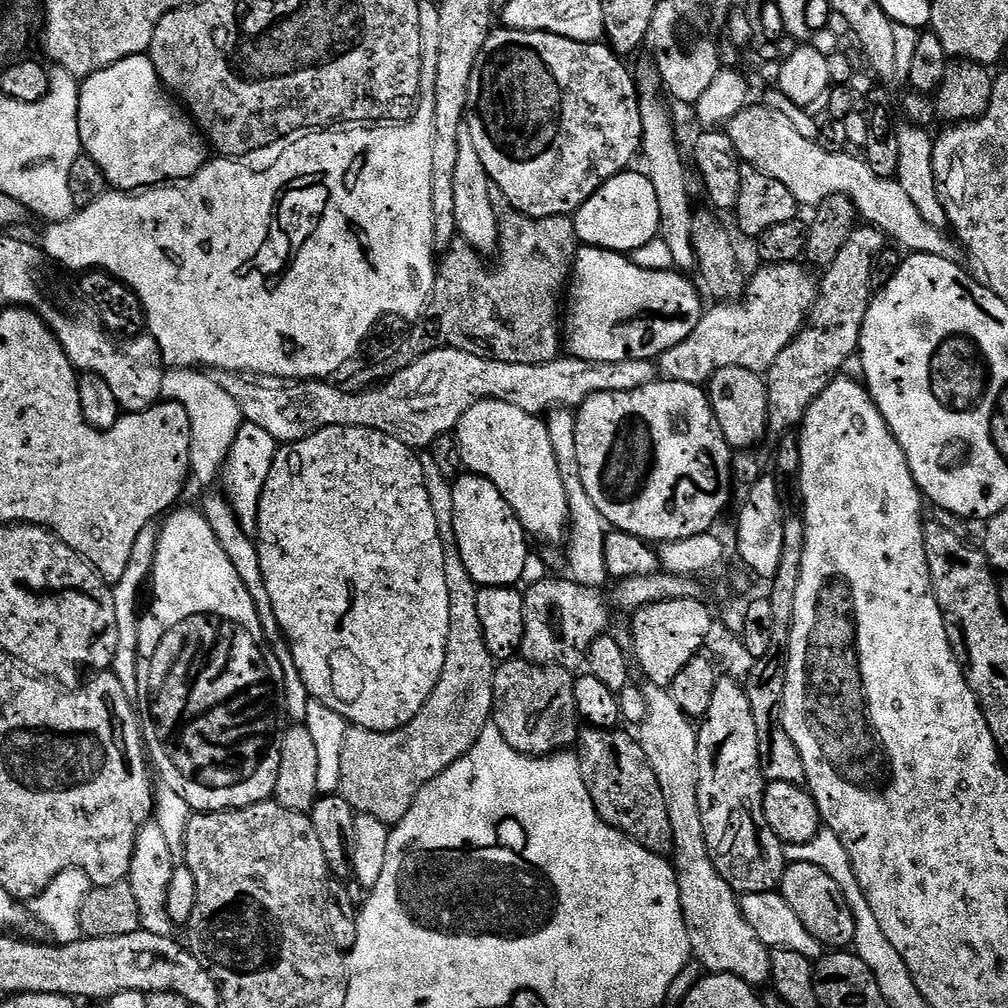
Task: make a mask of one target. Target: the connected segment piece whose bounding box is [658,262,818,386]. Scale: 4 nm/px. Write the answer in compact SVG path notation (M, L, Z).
M803 263L770 264L751 273L744 299L720 302L709 307L700 317L698 326L686 342L678 342L658 357L661 377L707 385L719 368L745 368L751 372L767 373L770 366L794 343L808 323L809 313L817 299L818 284L803 268Z

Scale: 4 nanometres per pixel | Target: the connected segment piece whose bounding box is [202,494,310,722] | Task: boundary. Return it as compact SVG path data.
M217 494L217 496L210 497L202 505L202 511L212 529L215 530L218 543L226 552L226 558L230 558L230 562L234 562L234 570L238 570L238 578L242 578L242 586L246 586L246 590L250 590L250 598L254 598L254 610L258 614L258 622L262 622L262 634L266 638L270 650L274 650L274 658L278 658L278 666L282 666L284 675L282 691L287 719L292 722L303 722L306 718L306 706L310 703L310 697L302 682L302 674L298 674L298 666L294 666L294 654L290 650L288 639L278 626L278 618L274 618L274 606L270 606L270 594L267 593L266 582L262 578L262 562L258 558L255 539L244 533L231 504L223 495Z

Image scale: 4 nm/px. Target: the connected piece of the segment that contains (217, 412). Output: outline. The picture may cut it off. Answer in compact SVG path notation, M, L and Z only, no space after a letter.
M178 368L165 371L162 382L162 397L181 404L190 414L190 430L192 431L192 470L191 483L200 488L208 488L219 481L222 469L230 450L234 446L234 438L238 434L242 417L238 410L238 402L222 390L211 378L211 375L194 368Z

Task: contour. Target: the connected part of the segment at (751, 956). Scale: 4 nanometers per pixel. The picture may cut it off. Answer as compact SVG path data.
M645 683L642 691L646 698L648 714L638 728L638 739L650 766L654 770L654 778L658 778L658 786L662 786L662 798L666 798L666 814L670 814L670 830L674 830L674 867L680 906L692 956L705 973L721 976L730 974L734 978L744 980L747 984L767 985L772 974L772 958L770 950L761 942L754 930L750 930L740 913L738 894L714 870L714 862L710 862L710 850L706 850L706 834L702 830L702 814L698 810L698 742L696 741L697 725L674 702L671 691L660 688L657 684Z

